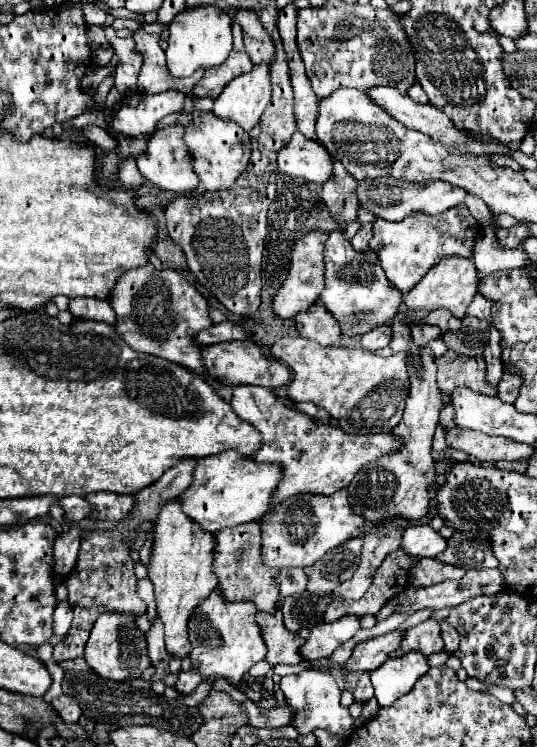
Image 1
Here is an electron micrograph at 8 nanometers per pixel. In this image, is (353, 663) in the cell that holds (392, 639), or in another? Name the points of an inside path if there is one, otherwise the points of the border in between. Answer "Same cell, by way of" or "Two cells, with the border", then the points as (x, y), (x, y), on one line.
Same cell, by way of (371, 650)

